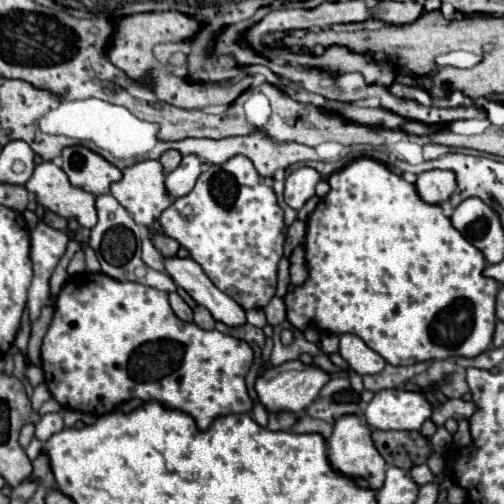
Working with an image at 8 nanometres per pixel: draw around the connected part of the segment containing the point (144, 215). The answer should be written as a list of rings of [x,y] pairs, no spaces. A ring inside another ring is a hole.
[[[144,161],[124,169],[122,179],[110,187],[110,193],[144,227],[152,227],[172,203],[166,197],[160,161]]]

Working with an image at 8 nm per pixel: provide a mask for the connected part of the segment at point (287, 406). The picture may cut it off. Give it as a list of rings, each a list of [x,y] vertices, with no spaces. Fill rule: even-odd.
[[[288,361],[278,367],[266,369],[266,373],[256,379],[254,389],[256,389],[258,401],[266,407],[268,413],[278,413],[278,411],[298,413],[298,411],[304,411],[318,397],[320,389],[324,387],[324,383],[328,383],[328,379],[330,379],[328,373],[324,373],[318,367],[306,367],[300,361]]]

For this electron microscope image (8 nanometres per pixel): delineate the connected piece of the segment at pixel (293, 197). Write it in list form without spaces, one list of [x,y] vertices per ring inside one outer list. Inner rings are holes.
[[[302,167],[302,169],[296,169],[294,173],[290,173],[286,177],[286,187],[284,187],[286,205],[290,205],[292,209],[298,211],[314,195],[316,181],[320,181],[320,179],[322,179],[320,173],[310,167]]]

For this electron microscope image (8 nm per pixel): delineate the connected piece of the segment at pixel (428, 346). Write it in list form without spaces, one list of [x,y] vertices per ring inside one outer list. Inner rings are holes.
[[[366,157],[330,175],[328,183],[330,193],[320,199],[306,221],[308,277],[284,297],[288,321],[302,333],[312,325],[326,335],[358,335],[390,365],[448,357],[472,359],[484,353],[492,345],[494,299],[500,285],[482,277],[486,265],[482,253],[450,225],[442,209],[420,201],[412,183],[406,183],[384,163]]]

